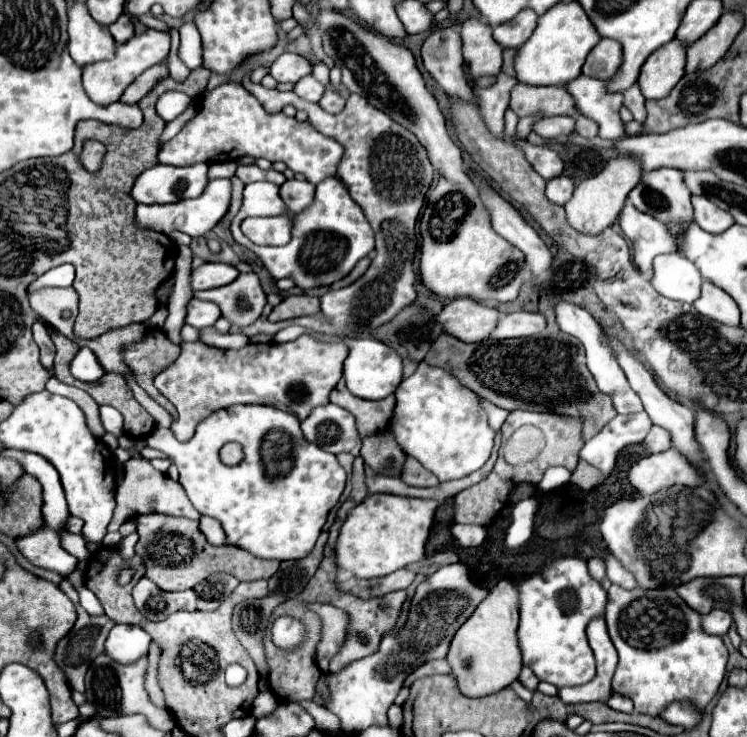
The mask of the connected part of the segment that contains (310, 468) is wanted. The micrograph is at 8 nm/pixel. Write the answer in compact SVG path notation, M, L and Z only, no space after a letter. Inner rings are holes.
M233 405L215 411L199 423L193 439L177 445L173 443L175 439L171 429L153 429L153 433L147 437L149 447L167 453L177 465L179 483L183 485L193 507L201 515L219 519L231 545L241 547L261 559L285 561L310 554L317 537L323 531L329 509L337 505L345 489L345 469L339 465L337 457L305 441L299 427L299 419L275 407ZM229 441L239 441L239 445L243 447L245 457L237 465L221 465L219 447L223 447Z

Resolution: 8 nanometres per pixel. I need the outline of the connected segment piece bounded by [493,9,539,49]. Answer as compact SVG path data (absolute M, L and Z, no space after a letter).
M533 9L521 11L513 21L507 21L493 29L493 37L503 47L521 47L533 33L533 25L537 25L537 13Z

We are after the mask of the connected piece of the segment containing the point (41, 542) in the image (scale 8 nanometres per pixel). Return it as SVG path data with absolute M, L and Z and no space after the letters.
M41 527L37 533L19 537L17 545L33 565L57 571L61 577L69 575L77 565L77 559L61 547L59 535L49 527Z

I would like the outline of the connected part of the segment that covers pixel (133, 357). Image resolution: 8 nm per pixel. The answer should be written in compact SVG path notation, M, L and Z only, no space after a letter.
M149 329L145 339L129 345L125 349L125 363L133 369L137 383L159 403L165 405L165 409L173 415L173 420L177 418L177 411L153 385L153 377L161 371L167 369L177 357L181 349L179 345L171 343L161 329Z

